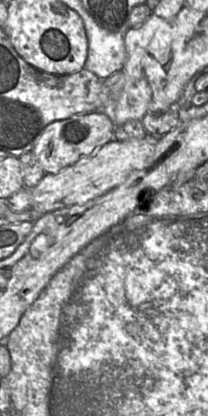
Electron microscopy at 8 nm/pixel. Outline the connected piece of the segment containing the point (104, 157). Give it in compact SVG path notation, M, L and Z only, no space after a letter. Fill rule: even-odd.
M146 135L142 139L111 140L92 155L80 158L76 163L61 169L56 174L46 173L31 189L31 208L37 213L52 212L57 209L84 204L115 188L135 170L152 163L152 155L158 138Z

